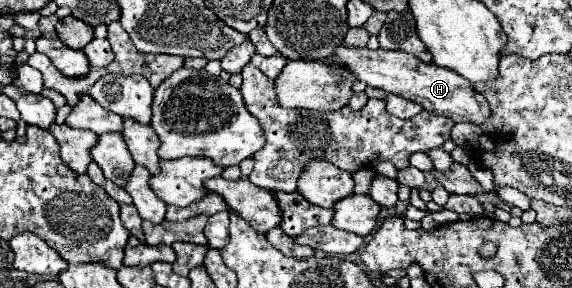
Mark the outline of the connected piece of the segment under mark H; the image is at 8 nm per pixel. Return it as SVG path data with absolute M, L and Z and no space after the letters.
M342 43L340 49L336 49L336 53L332 55L332 61L346 65L356 75L356 79L366 81L372 87L380 87L388 93L402 95L410 101L416 101L426 111L430 111L434 115L444 115L444 117L452 119L454 123L484 125L492 117L490 103L486 101L484 95L474 91L474 85L468 83L468 79L460 77L452 69L440 69L434 63L424 63L424 61L412 57L410 53L384 51L384 49L370 51L366 47L364 49L348 49Z

